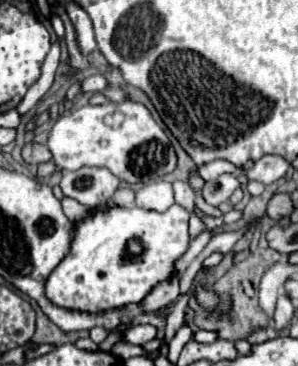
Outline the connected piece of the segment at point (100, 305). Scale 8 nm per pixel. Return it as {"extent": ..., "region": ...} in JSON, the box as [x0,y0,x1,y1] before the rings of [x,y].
{"extent":[46,205,190,313],"region":[[[172,205],[168,211],[146,211],[142,207],[92,209],[84,219],[74,221],[70,253],[58,263],[46,281],[50,303],[84,313],[120,309],[142,299],[174,273],[174,263],[188,251],[190,213]]]}

